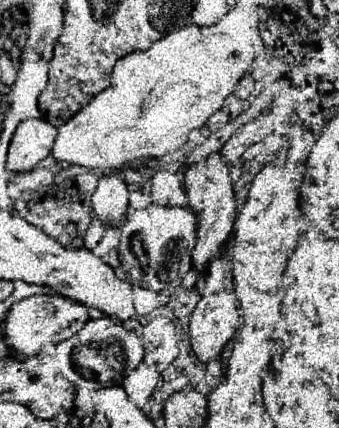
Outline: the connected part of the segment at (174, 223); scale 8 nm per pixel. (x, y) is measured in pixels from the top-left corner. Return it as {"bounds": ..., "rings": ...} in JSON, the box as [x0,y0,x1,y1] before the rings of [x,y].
{"bounds":[118,200,196,290],"rings":[[[152,200],[144,208],[128,210],[118,238],[120,238],[118,244],[120,264],[128,272],[128,280],[132,284],[150,290],[178,286],[184,274],[192,268],[196,214],[188,206],[174,206],[168,202]]]}

